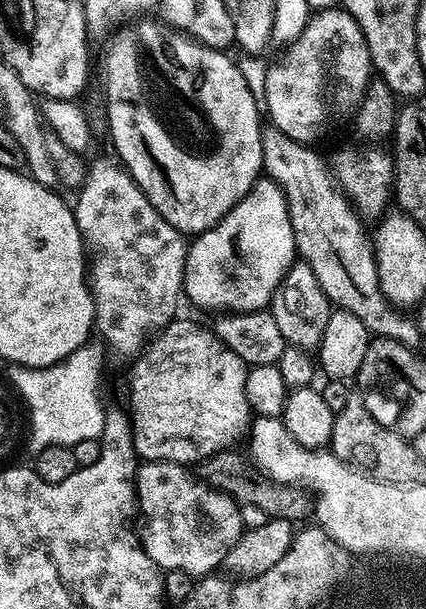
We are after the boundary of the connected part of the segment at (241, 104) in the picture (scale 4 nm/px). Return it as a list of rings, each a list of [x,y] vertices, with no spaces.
[[[164,21],[157,22],[129,22],[126,26],[121,26],[109,38],[109,43],[105,46],[105,55],[101,58],[101,74],[105,77],[105,114],[109,117],[109,134],[113,137],[113,146],[116,157],[122,166],[129,171],[130,176],[137,181],[139,188],[151,200],[151,204],[157,209],[169,224],[176,230],[181,231],[186,236],[196,236],[205,230],[211,229],[213,225],[239,200],[243,200],[253,190],[253,185],[258,178],[262,177],[265,161],[263,160],[263,144],[261,135],[263,125],[263,114],[259,109],[259,100],[247,88],[245,71],[240,65],[236,66],[225,50],[216,50],[210,46],[189,37],[188,34],[176,30],[173,26]]]

